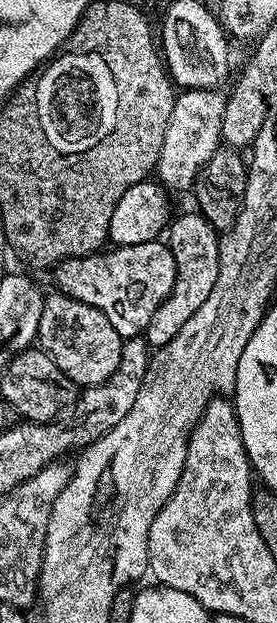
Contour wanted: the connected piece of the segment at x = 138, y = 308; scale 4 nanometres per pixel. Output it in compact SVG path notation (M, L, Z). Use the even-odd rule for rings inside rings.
M155 240L131 246L114 246L86 258L64 258L53 274L61 293L104 312L108 316L108 324L112 324L112 328L116 328L116 332L125 340L145 335L148 320L152 320L156 308L160 308L160 304L164 304L164 300L172 292L172 284L176 284L176 260L165 241Z

